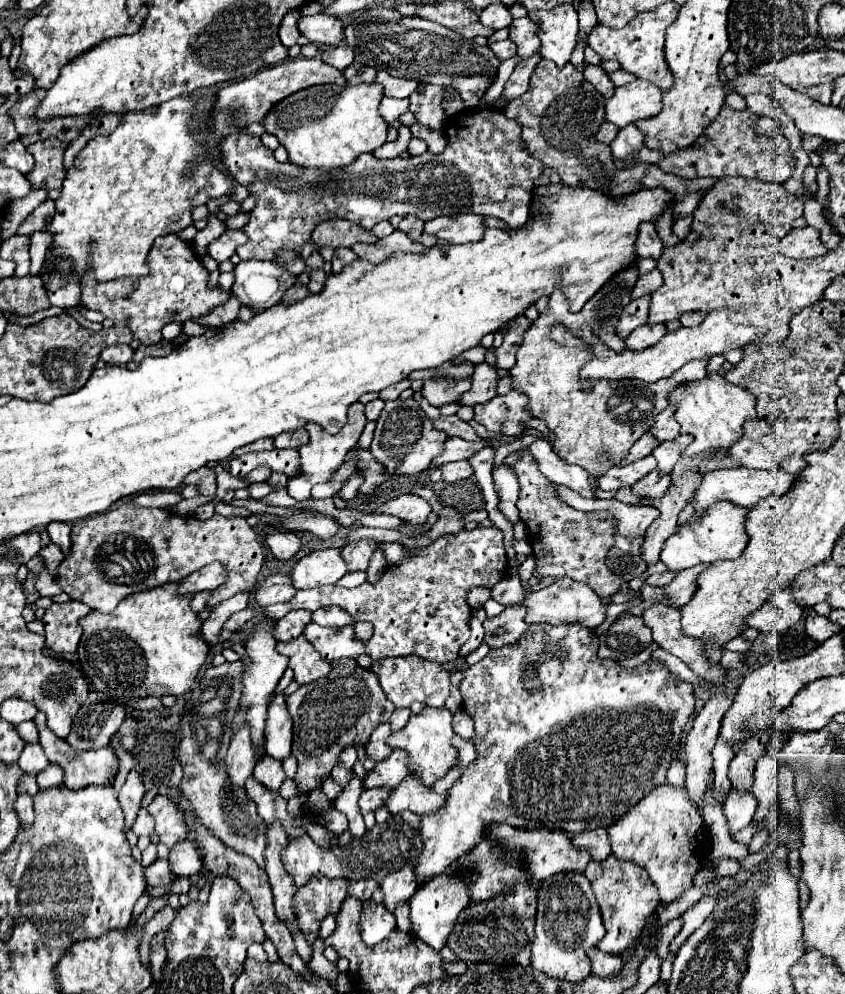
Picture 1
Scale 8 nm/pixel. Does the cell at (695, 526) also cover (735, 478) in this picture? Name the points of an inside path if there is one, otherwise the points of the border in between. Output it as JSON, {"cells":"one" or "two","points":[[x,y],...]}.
{"cells":"two","points":[[695,513],[703,514],[705,510],[708,510],[713,504],[721,500],[750,509]]}

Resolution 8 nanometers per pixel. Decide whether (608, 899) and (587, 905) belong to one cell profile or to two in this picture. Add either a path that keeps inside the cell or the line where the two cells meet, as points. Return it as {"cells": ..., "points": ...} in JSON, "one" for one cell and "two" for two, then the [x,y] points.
{"cells":"two","points":[[583,873],[591,883],[591,888],[595,893],[606,929],[606,934],[597,947]]}

